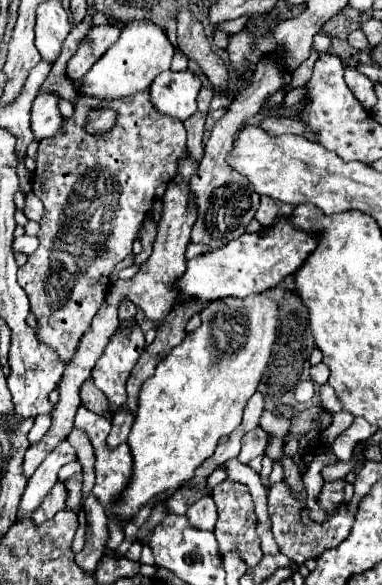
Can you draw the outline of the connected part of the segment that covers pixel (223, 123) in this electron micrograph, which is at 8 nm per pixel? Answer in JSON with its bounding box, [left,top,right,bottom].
[190,58,284,250]

